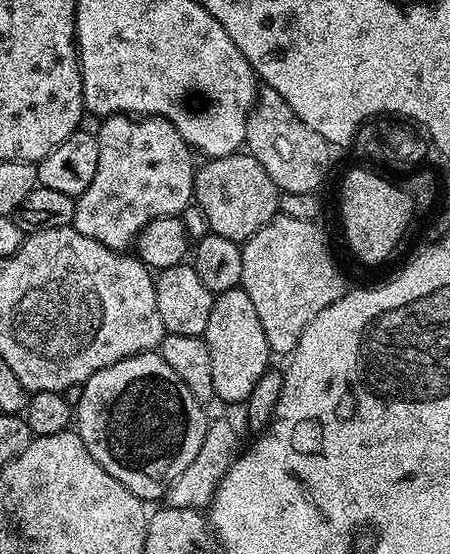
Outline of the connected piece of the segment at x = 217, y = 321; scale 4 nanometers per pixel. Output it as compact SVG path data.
M241 288L226 290L215 297L212 312L208 312L208 328L204 337L208 344L208 352L212 352L212 388L215 399L219 403L221 401L245 403L252 388L256 388L256 380L260 380L260 376L264 376L264 372L271 369L272 355L268 348L268 340L264 340L264 328L260 328L260 316L256 316L252 300L248 300L248 296Z

